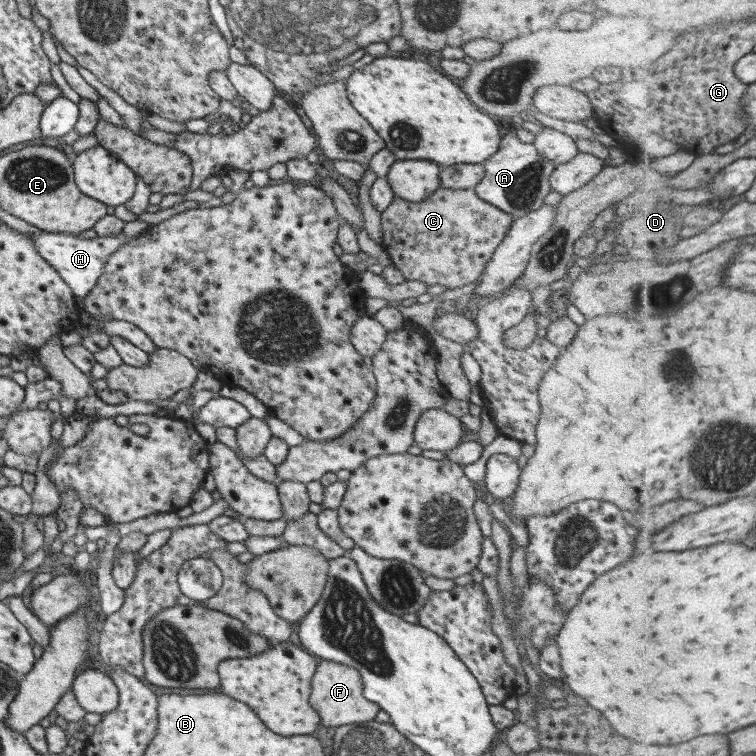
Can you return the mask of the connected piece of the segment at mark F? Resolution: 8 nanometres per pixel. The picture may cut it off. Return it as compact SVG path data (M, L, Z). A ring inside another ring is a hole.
M323 660L317 663L317 670L313 674L313 696L309 696L309 706L319 714L323 726L343 726L355 723L365 723L374 720L377 711L377 704L365 700L363 696L363 684L357 670Z

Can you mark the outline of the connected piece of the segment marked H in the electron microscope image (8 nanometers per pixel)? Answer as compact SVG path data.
M26 232L35 243L35 249L42 259L45 259L57 274L61 276L63 282L70 288L72 295L77 298L85 299L91 288L97 284L105 260L113 254L121 246L125 244L128 238L124 233L117 233L116 235L97 236L91 239L79 238L73 234L64 233L47 233L33 234Z

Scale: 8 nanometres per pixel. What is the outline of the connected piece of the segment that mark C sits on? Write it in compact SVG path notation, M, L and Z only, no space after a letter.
M437 187L433 194L419 202L409 202L397 196L391 199L387 208L380 212L381 246L391 259L392 266L401 272L405 281L421 281L427 286L439 284L445 290L462 287L478 280L491 253L511 226L512 219L510 214L477 198L472 188L451 190Z

